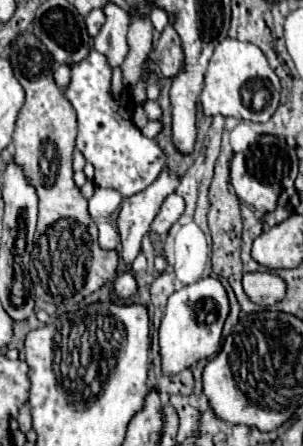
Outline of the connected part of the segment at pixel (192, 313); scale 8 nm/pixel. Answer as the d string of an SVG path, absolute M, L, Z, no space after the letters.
M203 278L169 296L165 316L159 328L161 362L165 374L177 374L201 358L211 358L221 342L223 322L229 314L229 300L217 278Z

